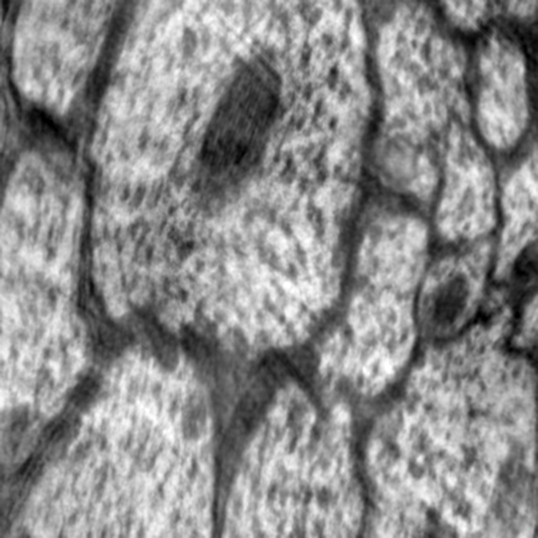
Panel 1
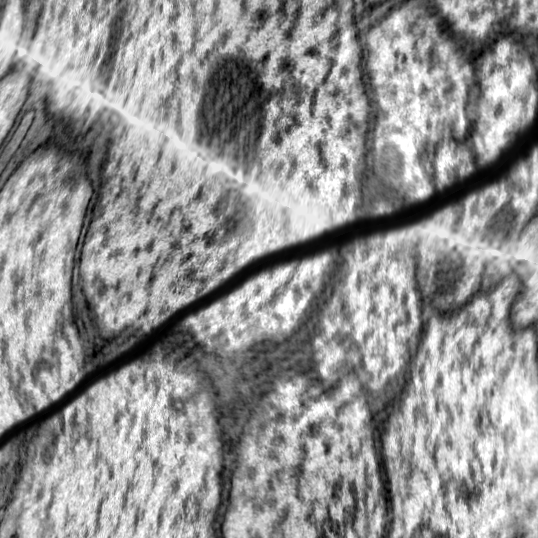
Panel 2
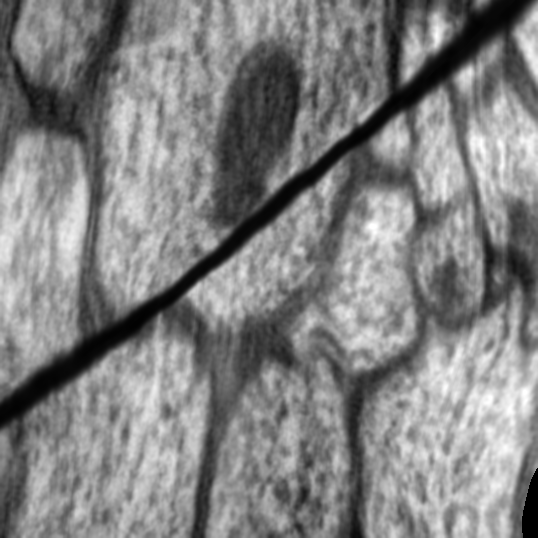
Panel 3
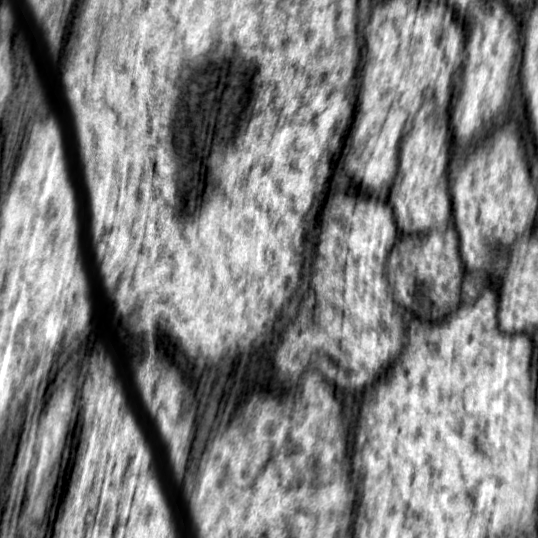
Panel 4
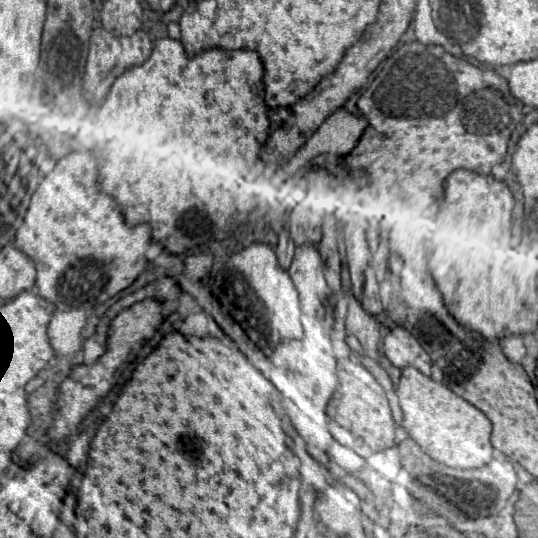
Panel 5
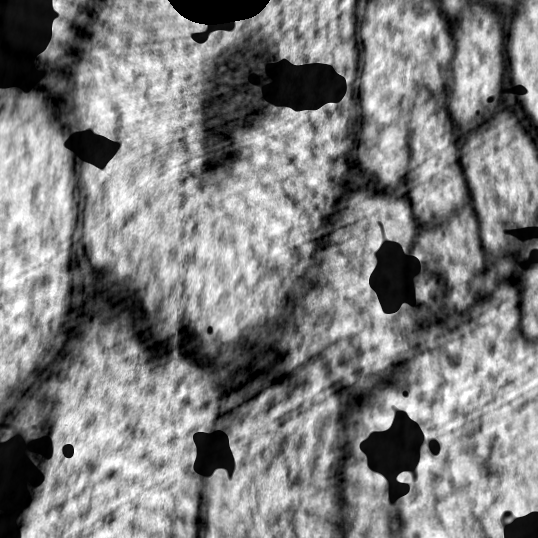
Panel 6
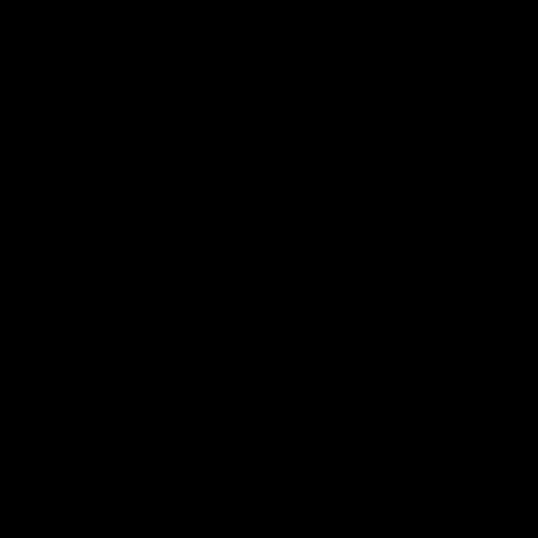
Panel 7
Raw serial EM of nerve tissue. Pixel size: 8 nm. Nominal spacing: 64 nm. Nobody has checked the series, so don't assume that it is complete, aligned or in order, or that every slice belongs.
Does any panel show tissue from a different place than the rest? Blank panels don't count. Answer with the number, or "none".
5

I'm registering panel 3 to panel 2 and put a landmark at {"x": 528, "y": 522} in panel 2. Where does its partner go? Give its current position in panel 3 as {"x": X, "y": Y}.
{"x": 502, "y": 520}

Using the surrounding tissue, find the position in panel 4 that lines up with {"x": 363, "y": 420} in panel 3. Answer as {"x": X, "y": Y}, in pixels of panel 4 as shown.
{"x": 368, "y": 439}

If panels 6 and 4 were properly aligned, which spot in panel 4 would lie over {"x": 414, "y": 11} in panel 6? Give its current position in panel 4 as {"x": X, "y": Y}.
{"x": 421, "y": 5}

